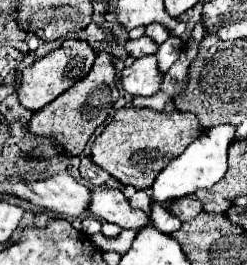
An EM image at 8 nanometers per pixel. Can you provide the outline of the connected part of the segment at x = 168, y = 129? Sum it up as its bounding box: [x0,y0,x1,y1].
[90,104,202,190]

